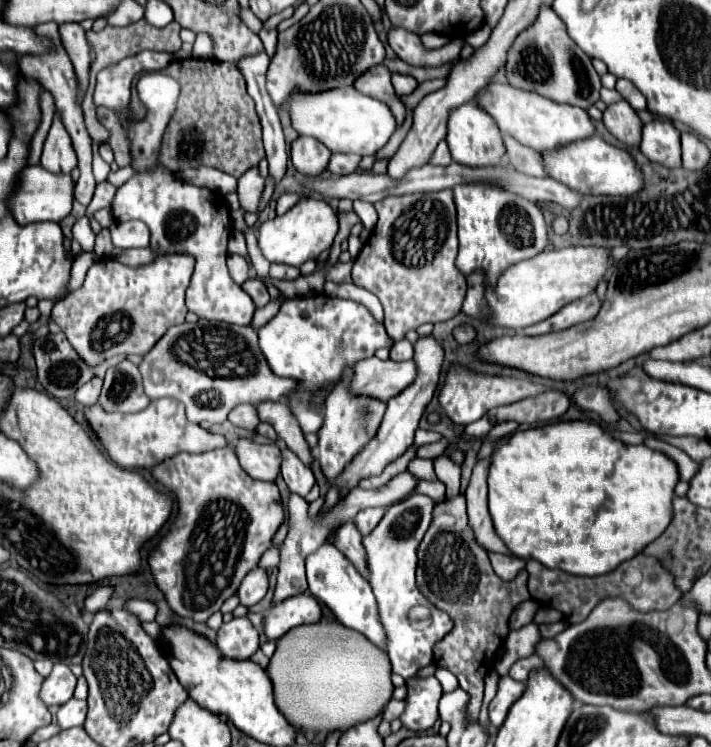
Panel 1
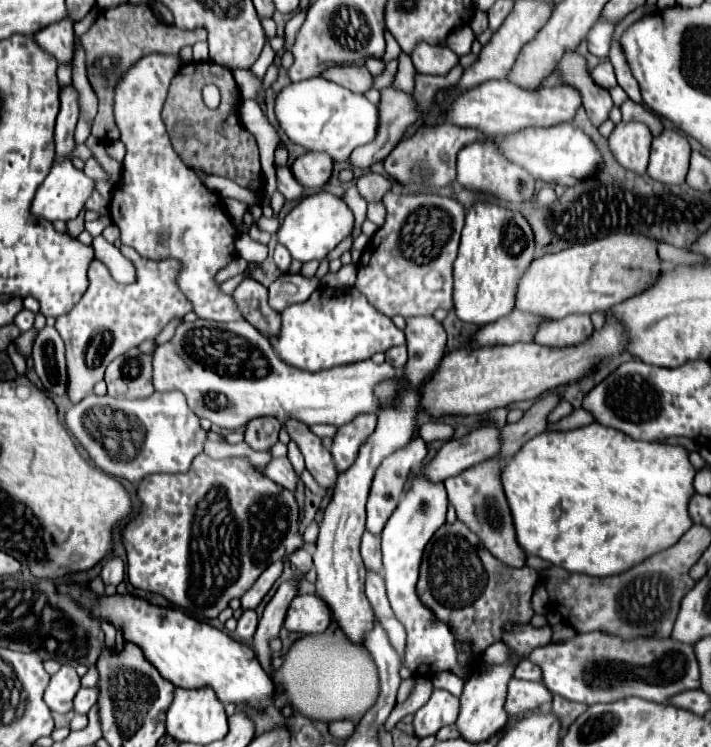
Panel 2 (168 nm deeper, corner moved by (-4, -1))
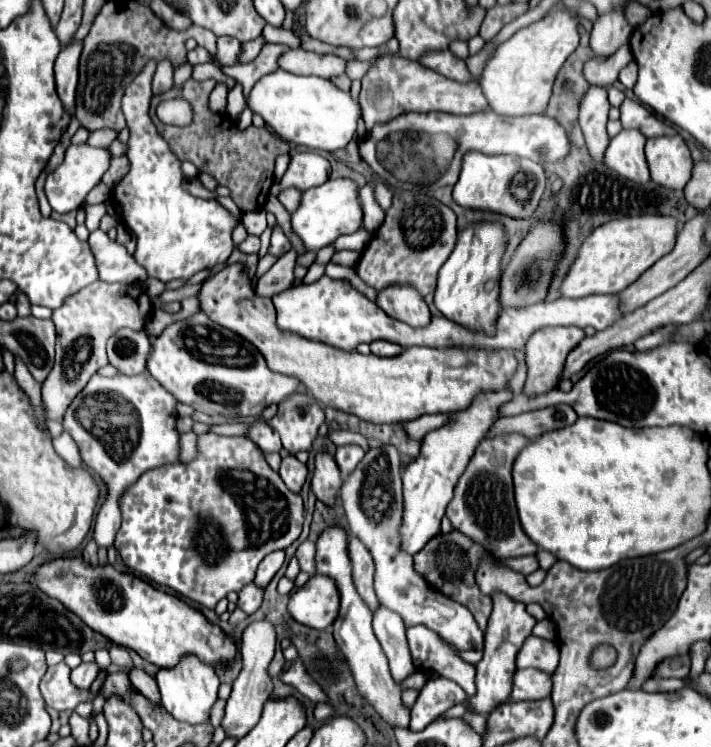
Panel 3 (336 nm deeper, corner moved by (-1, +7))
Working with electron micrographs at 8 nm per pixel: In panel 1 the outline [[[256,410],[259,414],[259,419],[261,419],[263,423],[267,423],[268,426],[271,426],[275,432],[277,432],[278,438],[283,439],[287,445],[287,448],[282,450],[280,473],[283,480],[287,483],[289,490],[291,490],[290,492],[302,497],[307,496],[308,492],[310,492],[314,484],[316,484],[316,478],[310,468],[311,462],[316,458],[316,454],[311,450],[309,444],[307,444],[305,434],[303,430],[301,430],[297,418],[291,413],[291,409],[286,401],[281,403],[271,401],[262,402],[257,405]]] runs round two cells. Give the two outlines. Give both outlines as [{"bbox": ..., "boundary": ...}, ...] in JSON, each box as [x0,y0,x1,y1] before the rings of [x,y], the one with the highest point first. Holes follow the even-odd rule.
[{"bbox":[256,401,316,466],"boundary":[[[286,401],[281,403],[262,402],[257,405],[256,410],[259,414],[259,419],[271,426],[277,432],[278,438],[285,441],[287,449],[292,450],[303,464],[311,466],[316,454],[307,444],[305,434],[301,430],[297,418],[291,413]]]},{"bbox":[280,449,316,497],"boundary":[[[290,449],[282,450],[282,465],[280,469],[283,480],[287,483],[290,492],[305,497],[316,484],[316,478],[307,466],[299,460]]]}]

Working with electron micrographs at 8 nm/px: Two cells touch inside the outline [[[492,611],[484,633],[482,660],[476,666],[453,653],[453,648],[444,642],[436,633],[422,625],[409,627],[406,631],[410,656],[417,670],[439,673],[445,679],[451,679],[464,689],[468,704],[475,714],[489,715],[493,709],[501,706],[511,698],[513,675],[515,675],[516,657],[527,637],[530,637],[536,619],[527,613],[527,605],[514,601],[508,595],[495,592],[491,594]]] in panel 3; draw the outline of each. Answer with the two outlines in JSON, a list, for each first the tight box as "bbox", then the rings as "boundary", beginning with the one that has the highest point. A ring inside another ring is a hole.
[{"bbox":[468,592,536,715],"boundary":[[[495,592],[491,594],[492,611],[487,621],[484,633],[482,660],[476,664],[476,691],[468,697],[468,704],[475,714],[489,715],[493,709],[501,706],[511,698],[513,675],[515,675],[516,657],[527,637],[530,637],[536,619],[527,613],[527,605],[514,601],[508,595]]]},{"bbox":[406,625,476,696],"boundary":[[[419,625],[407,628],[406,638],[417,670],[439,673],[439,676],[458,683],[466,696],[473,696],[476,691],[475,666],[456,656],[453,648],[427,627]]]}]

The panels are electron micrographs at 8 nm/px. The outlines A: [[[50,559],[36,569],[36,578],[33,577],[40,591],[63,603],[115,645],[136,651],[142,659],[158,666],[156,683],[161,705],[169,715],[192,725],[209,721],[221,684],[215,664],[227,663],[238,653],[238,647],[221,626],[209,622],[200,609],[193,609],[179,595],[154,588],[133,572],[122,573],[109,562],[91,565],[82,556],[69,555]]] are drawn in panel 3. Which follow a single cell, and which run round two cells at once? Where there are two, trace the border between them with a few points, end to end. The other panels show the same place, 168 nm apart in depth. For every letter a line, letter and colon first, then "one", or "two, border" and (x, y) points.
A: two, border (214, 666), (190, 653), (184, 655), (173, 666), (160, 668)

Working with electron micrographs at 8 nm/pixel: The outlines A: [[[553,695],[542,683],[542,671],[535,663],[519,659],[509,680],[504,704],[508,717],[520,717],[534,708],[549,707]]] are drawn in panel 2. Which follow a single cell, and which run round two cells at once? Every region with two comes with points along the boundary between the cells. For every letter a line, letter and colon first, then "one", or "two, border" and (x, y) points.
A: two, border (513, 678), (527, 680), (541, 682)

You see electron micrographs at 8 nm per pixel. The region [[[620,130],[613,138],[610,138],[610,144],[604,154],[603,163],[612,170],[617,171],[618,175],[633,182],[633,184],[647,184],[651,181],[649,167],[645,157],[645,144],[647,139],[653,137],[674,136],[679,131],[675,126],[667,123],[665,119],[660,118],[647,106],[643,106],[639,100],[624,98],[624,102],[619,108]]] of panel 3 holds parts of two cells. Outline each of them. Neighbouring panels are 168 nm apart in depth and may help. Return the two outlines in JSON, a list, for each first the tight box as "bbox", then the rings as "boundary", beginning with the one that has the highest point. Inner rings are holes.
[{"bbox":[619,98,679,138],"boundary":[[[624,98],[619,108],[619,123],[622,130],[638,130],[644,138],[674,136],[679,131],[675,126],[660,118],[639,100]]]},{"bbox":[603,130,651,184],"boundary":[[[620,130],[610,138],[603,163],[633,184],[647,184],[651,176],[645,157],[646,141],[638,130]]]}]

